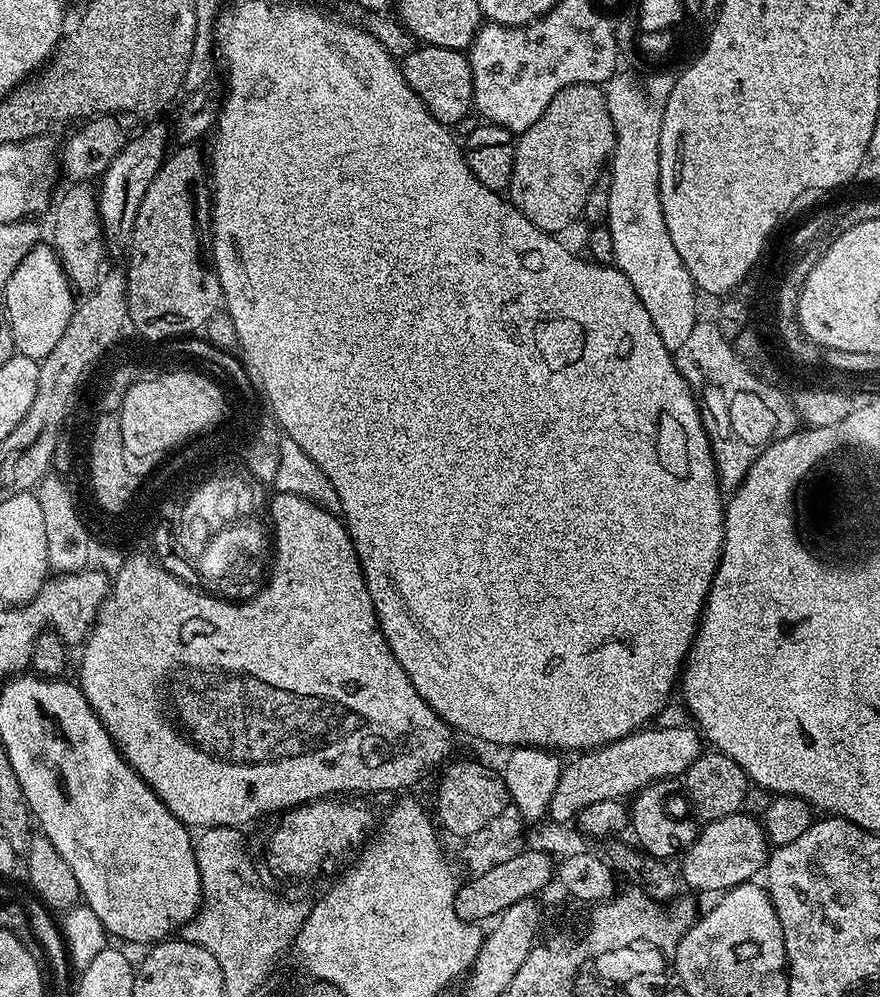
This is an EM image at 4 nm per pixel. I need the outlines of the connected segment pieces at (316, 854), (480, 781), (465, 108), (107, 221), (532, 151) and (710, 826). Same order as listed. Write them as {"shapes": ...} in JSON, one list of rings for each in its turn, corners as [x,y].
{"shapes":[[[[325,798],[322,800],[309,800],[306,804],[300,804],[296,808],[290,808],[287,812],[283,813],[279,817],[280,820],[276,824],[276,829],[273,830],[272,833],[268,836],[268,864],[270,867],[273,868],[276,872],[281,872],[284,876],[293,876],[296,880],[304,880],[307,876],[316,876],[320,872],[320,867],[323,866],[324,863],[327,862],[331,856],[340,856],[343,854],[347,848],[353,848],[353,850],[359,849],[361,845],[365,843],[369,839],[370,833],[373,831],[374,828],[374,820],[372,824],[372,812],[368,808],[363,808],[360,804],[355,804],[355,799],[352,798]]],[[[460,760],[457,764],[451,764],[443,769],[445,772],[441,774],[440,785],[436,788],[434,816],[445,833],[448,831],[452,836],[465,838],[485,828],[498,815],[509,811],[510,801],[504,777],[497,769],[495,772],[476,760]]],[[[432,44],[417,46],[409,56],[403,57],[402,71],[407,84],[422,98],[422,102],[428,107],[428,115],[431,119],[441,125],[456,124],[459,120],[464,120],[473,111],[472,95],[474,94],[474,82],[472,81],[472,71],[467,55],[459,48],[435,48]]],[[[152,122],[145,132],[140,132],[136,137],[129,139],[119,154],[110,162],[110,166],[105,170],[102,179],[98,184],[98,211],[100,214],[100,224],[104,228],[104,239],[107,247],[123,249],[132,239],[132,227],[134,218],[138,214],[138,206],[142,206],[142,198],[146,198],[146,186],[154,182],[154,174],[164,165],[166,157],[169,155],[168,138],[170,142],[170,132],[163,128],[162,125]]],[[[571,84],[558,94],[554,94],[542,118],[538,118],[538,122],[534,122],[530,130],[519,133],[512,174],[522,172],[522,168],[528,168],[530,162],[536,160],[536,172],[544,172],[544,202],[548,200],[548,194],[562,194],[562,192],[566,194],[566,198],[586,200],[586,194],[590,194],[594,182],[602,174],[603,168],[600,167],[603,164],[605,167],[615,147],[616,135],[610,122],[610,110],[606,106],[603,87],[599,84]]],[[[738,811],[726,818],[709,820],[697,831],[695,842],[683,853],[680,872],[684,875],[683,883],[688,883],[694,891],[723,894],[729,888],[749,883],[759,872],[761,875],[769,855],[770,845],[763,823]]]]}

